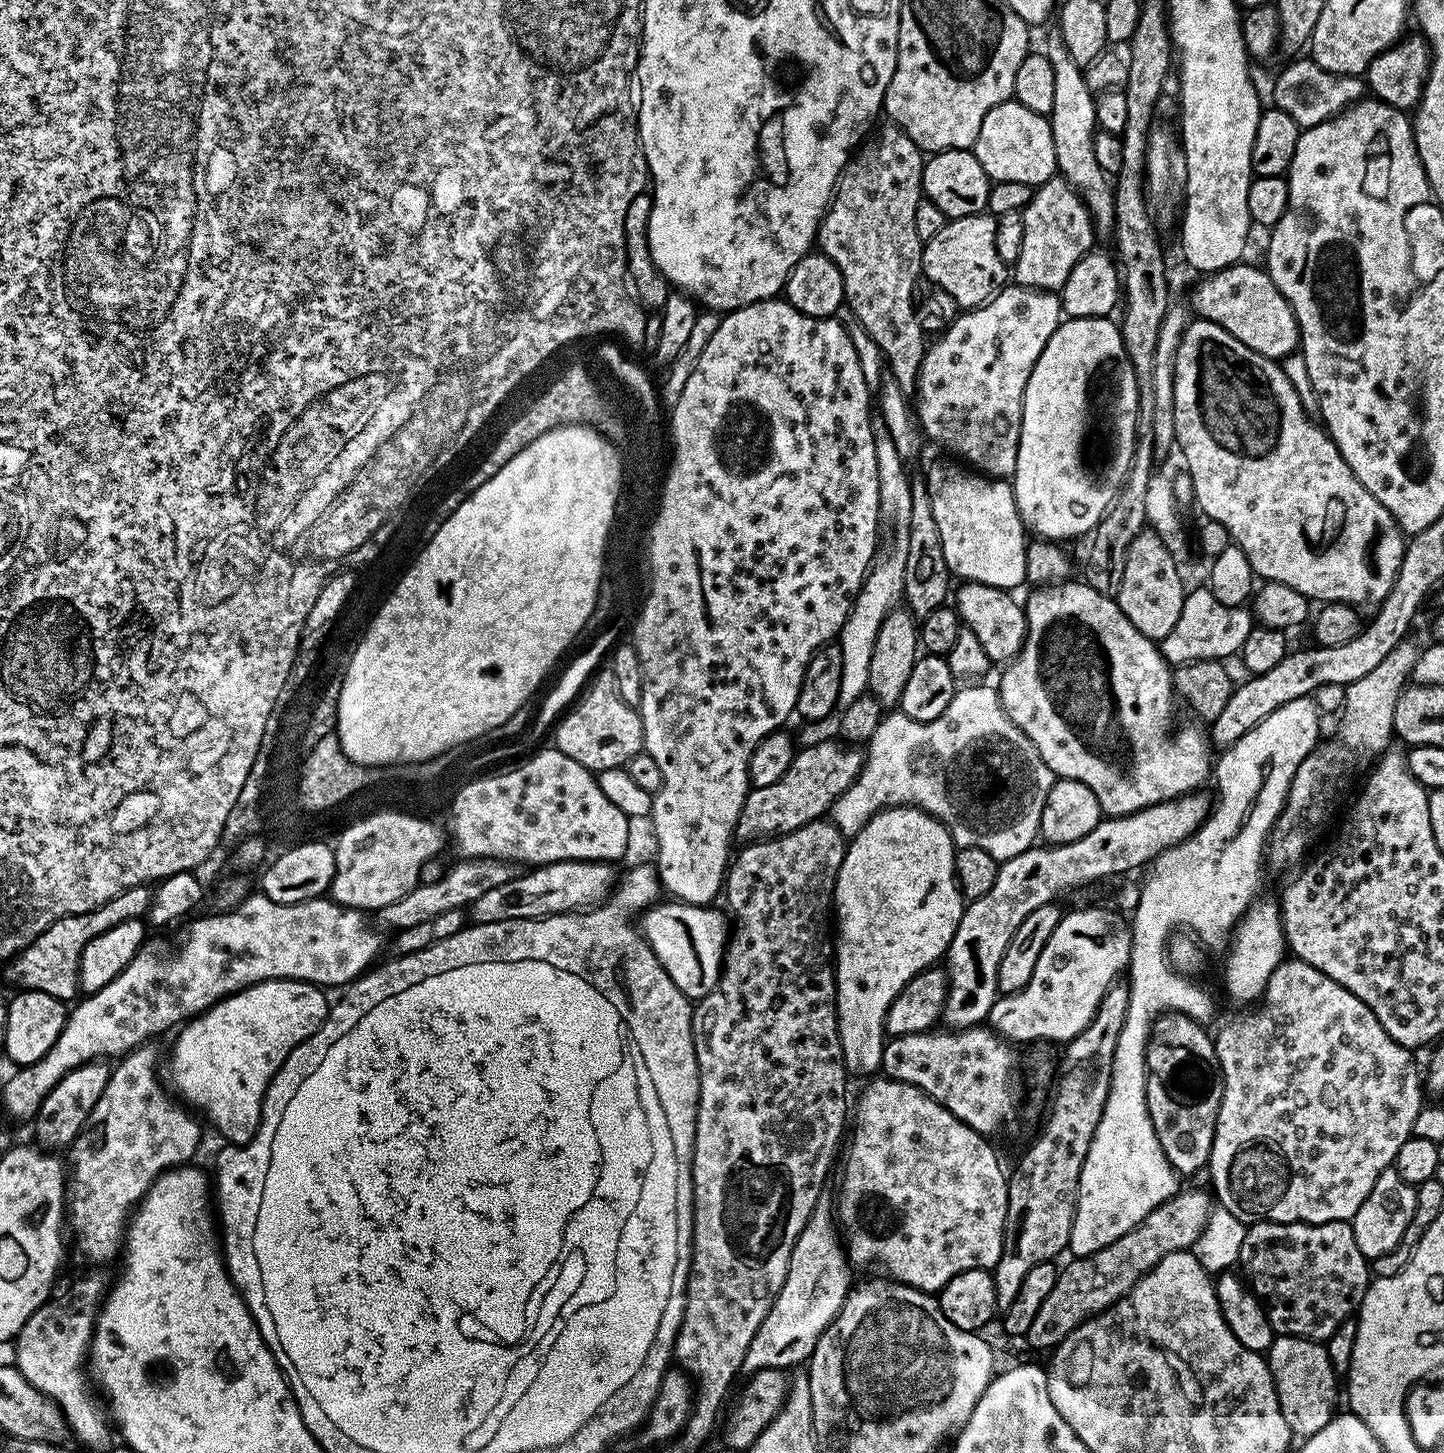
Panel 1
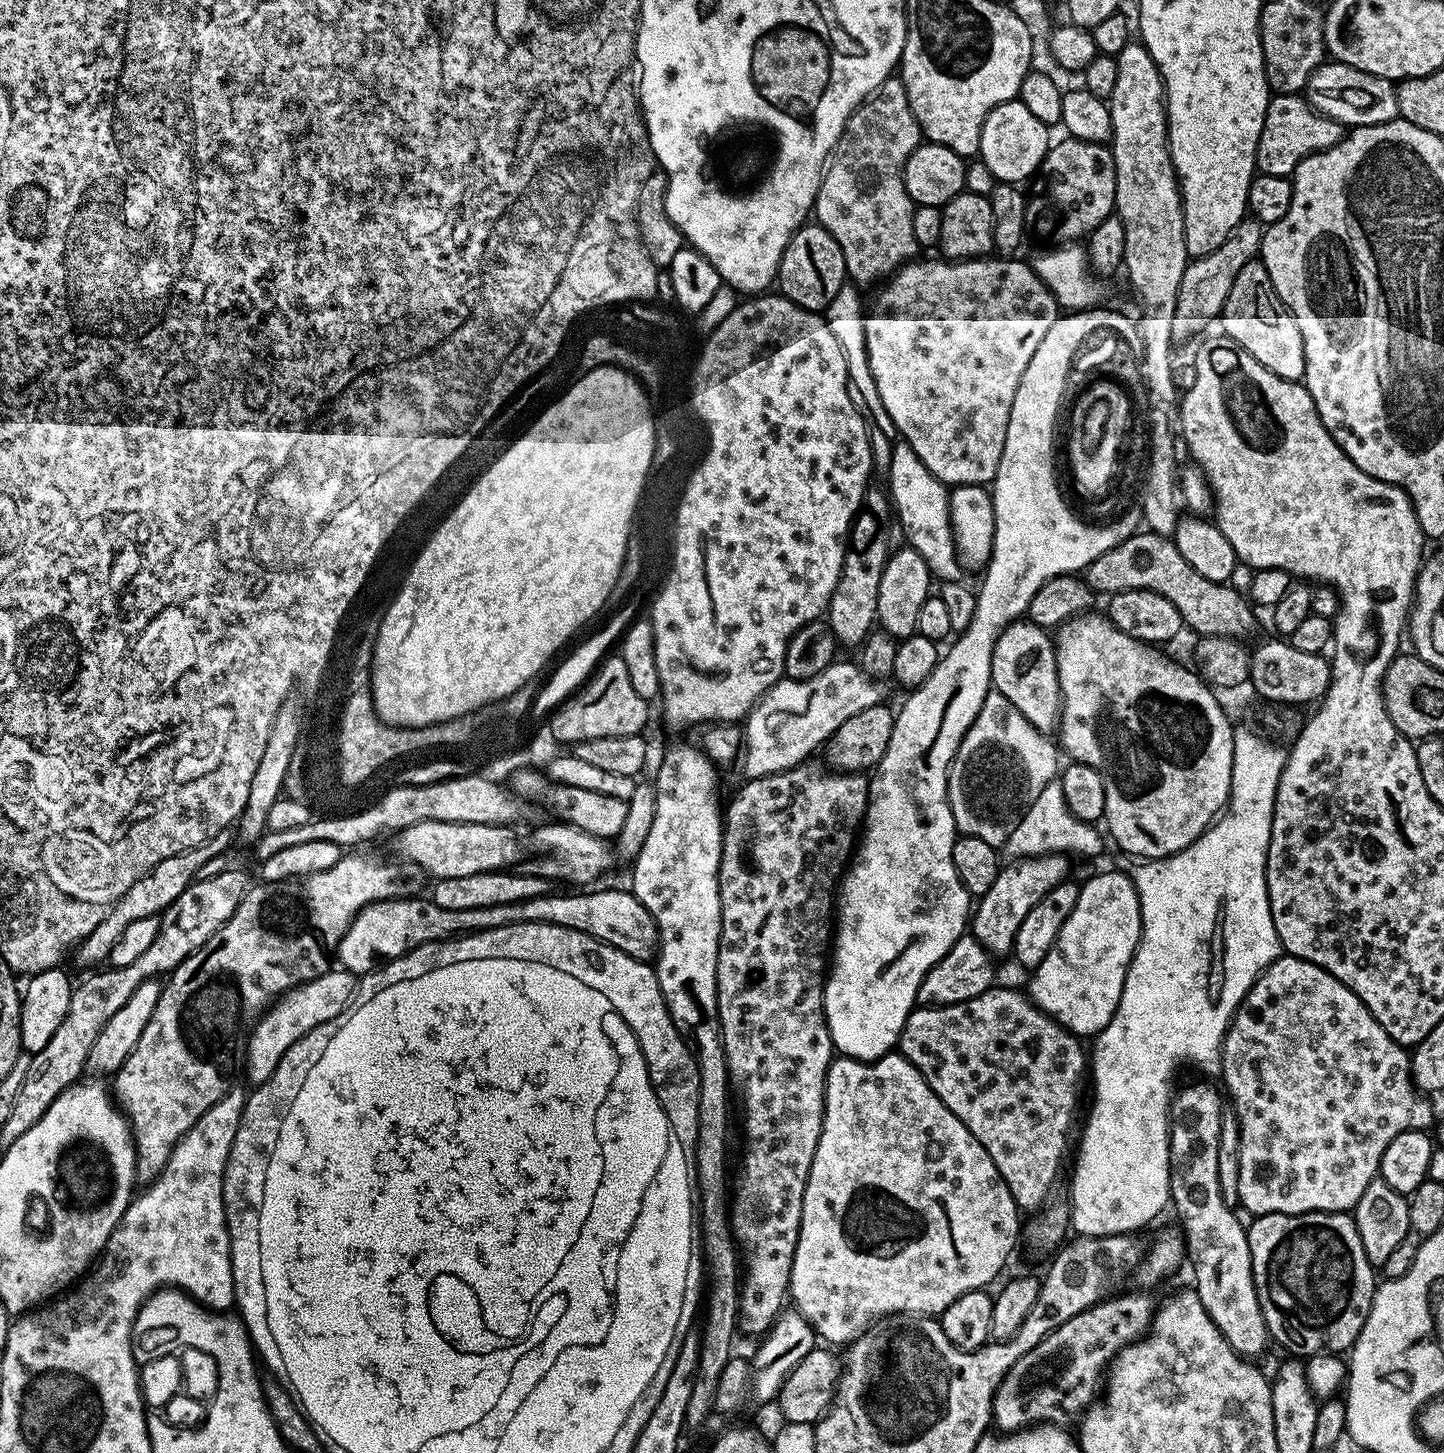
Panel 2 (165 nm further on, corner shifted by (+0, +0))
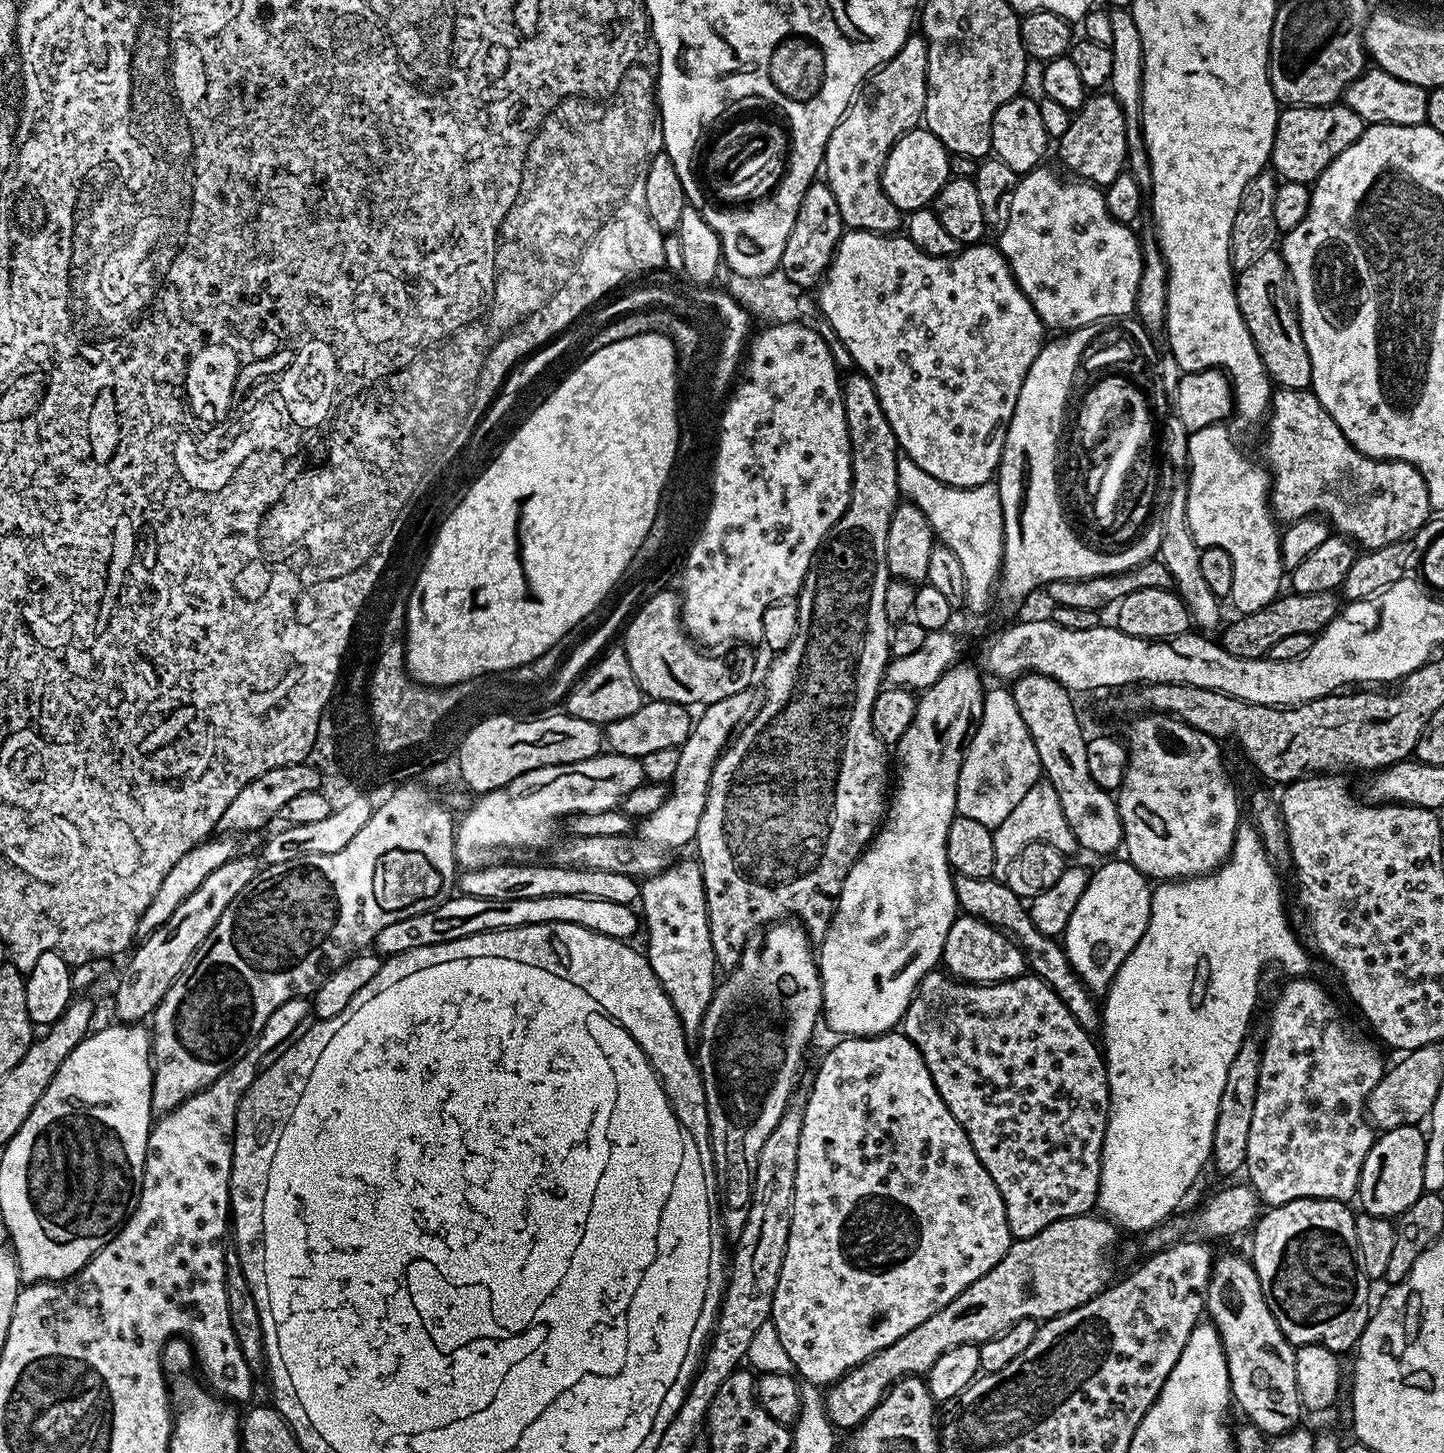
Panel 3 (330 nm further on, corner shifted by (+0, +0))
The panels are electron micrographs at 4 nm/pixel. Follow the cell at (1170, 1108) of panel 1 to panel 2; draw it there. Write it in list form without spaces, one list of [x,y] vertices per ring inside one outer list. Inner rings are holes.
[[[1215,1083],[1188,1084],[1172,1097],[1172,1105],[1168,1107],[1168,1149],[1170,1150],[1170,1197],[1171,1207],[1176,1207],[1180,1215],[1179,1227],[1186,1245],[1186,1260],[1192,1263],[1192,1276],[1196,1279],[1194,1291],[1202,1298],[1202,1306],[1206,1306],[1206,1314],[1222,1330],[1226,1342],[1236,1353],[1245,1358],[1257,1358],[1270,1344],[1268,1327],[1262,1318],[1262,1306],[1258,1302],[1258,1294],[1252,1277],[1252,1259],[1248,1245],[1248,1233],[1238,1222],[1236,1212],[1222,1198],[1220,1185],[1220,1163],[1218,1162],[1218,1134],[1221,1133],[1222,1114],[1226,1104],[1220,1101],[1216,1093]]]

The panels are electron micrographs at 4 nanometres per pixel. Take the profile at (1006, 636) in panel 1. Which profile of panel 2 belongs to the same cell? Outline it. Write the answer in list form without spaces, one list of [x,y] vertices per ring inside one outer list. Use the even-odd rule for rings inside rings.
[[[1024,618],[1007,624],[994,642],[992,688],[1002,693],[1039,732],[1055,733],[1060,727],[1060,687],[1053,637]]]

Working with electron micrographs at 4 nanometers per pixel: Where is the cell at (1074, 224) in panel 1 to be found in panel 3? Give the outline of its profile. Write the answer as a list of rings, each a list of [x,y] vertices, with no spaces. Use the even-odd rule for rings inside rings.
[[[1092,94],[1084,101],[1084,107],[1079,109],[1069,119],[1066,134],[1058,137],[1060,144],[1060,160],[1069,168],[1073,177],[1097,186],[1107,186],[1118,178],[1118,174],[1125,171],[1128,162],[1128,135],[1124,126],[1124,112],[1119,102],[1110,94]]]

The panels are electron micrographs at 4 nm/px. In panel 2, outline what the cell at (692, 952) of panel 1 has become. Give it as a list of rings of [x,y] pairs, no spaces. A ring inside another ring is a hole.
[[[608,888],[605,892],[588,891],[592,890],[577,891],[580,892],[577,896],[545,894],[513,904],[478,906],[478,910],[442,910],[435,900],[420,896],[379,900],[367,904],[350,922],[338,949],[338,964],[345,972],[367,974],[423,944],[457,940],[507,924],[553,924],[573,928],[622,950],[630,958],[651,961],[658,951],[660,935],[646,906],[642,906],[642,902],[638,902],[638,898],[625,889],[624,892],[620,888]]]

